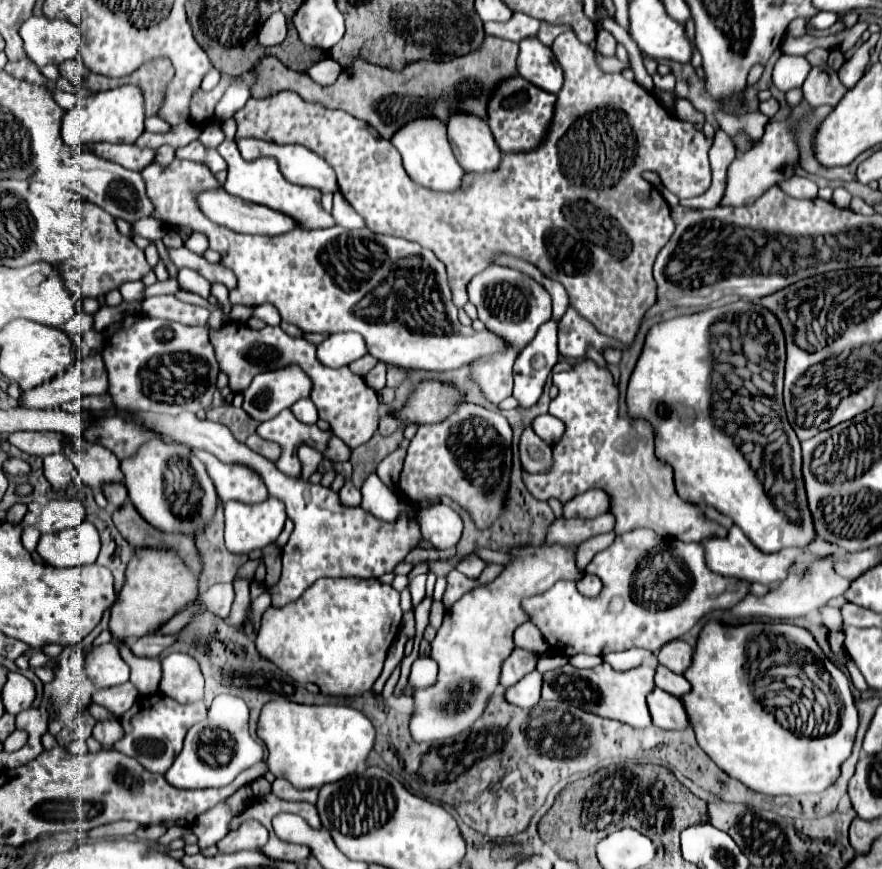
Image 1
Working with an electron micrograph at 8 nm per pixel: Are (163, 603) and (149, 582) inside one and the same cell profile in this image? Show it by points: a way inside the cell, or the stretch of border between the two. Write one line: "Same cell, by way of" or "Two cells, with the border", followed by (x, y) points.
Same cell, by way of (162, 604)

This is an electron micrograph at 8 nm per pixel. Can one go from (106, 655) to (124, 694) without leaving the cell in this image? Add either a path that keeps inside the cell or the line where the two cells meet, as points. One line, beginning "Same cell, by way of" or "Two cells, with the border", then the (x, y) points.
Two cells, with the border (95, 688), (102, 689), (107, 687), (114, 687), (115, 685), (122, 685), (123, 683), (129, 682)

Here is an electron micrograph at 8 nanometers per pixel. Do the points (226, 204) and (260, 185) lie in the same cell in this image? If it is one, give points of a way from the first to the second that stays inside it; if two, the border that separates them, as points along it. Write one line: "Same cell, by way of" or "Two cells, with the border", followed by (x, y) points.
Two cells, with the border (223, 188), (227, 193), (240, 197), (243, 201), (264, 205), (269, 207), (269, 209), (286, 213), (289, 217), (296, 218), (299, 224)

